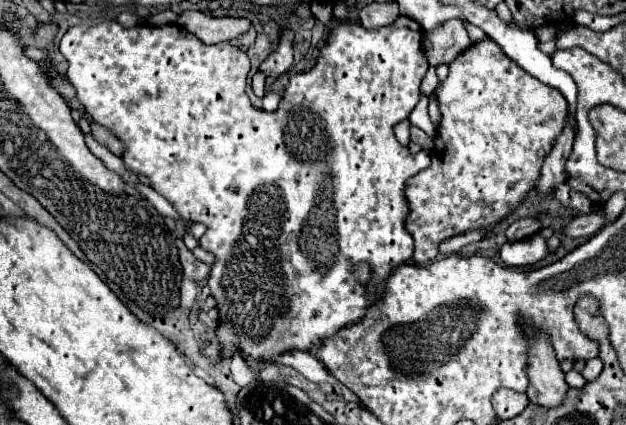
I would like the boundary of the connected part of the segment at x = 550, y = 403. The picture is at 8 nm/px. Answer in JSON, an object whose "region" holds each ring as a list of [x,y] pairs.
{"region":[[[538,334],[530,340],[530,358],[528,358],[528,400],[532,404],[540,404],[544,408],[558,408],[564,402],[568,392],[568,384],[564,380],[564,372],[554,356],[548,336]]]}

